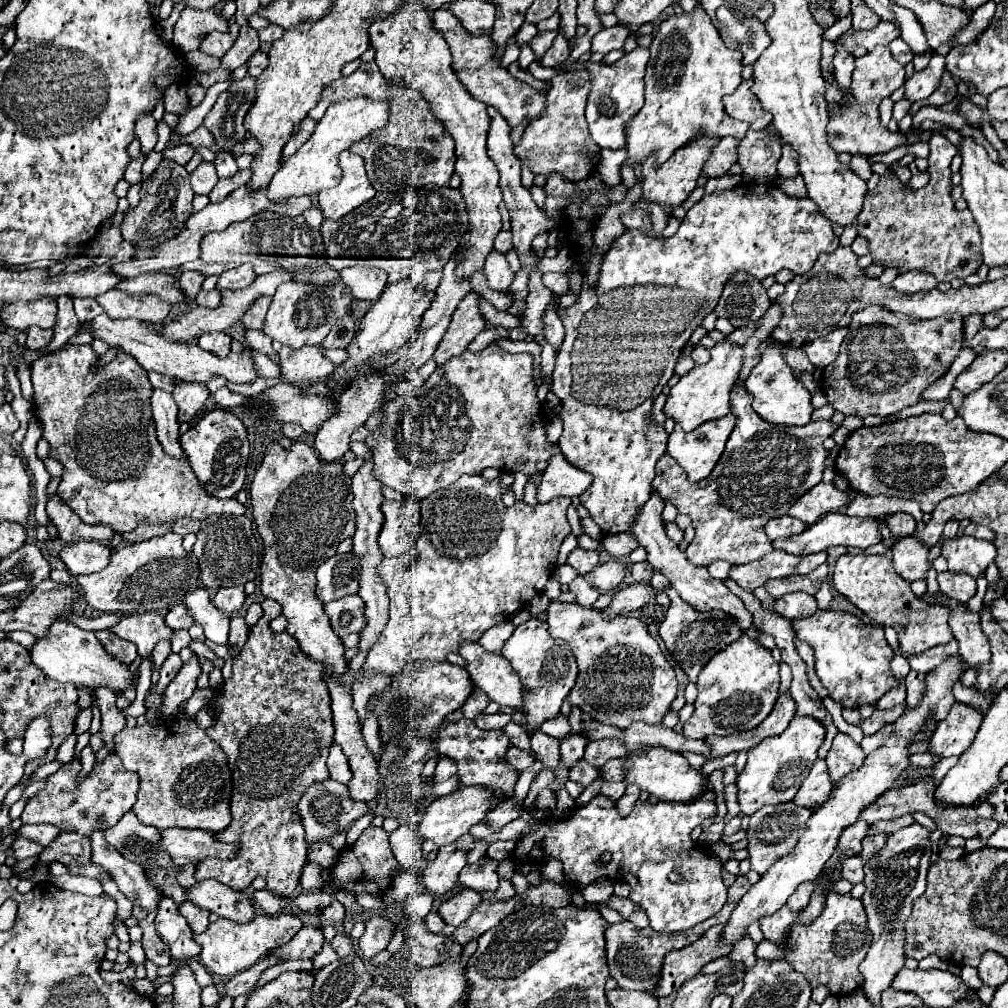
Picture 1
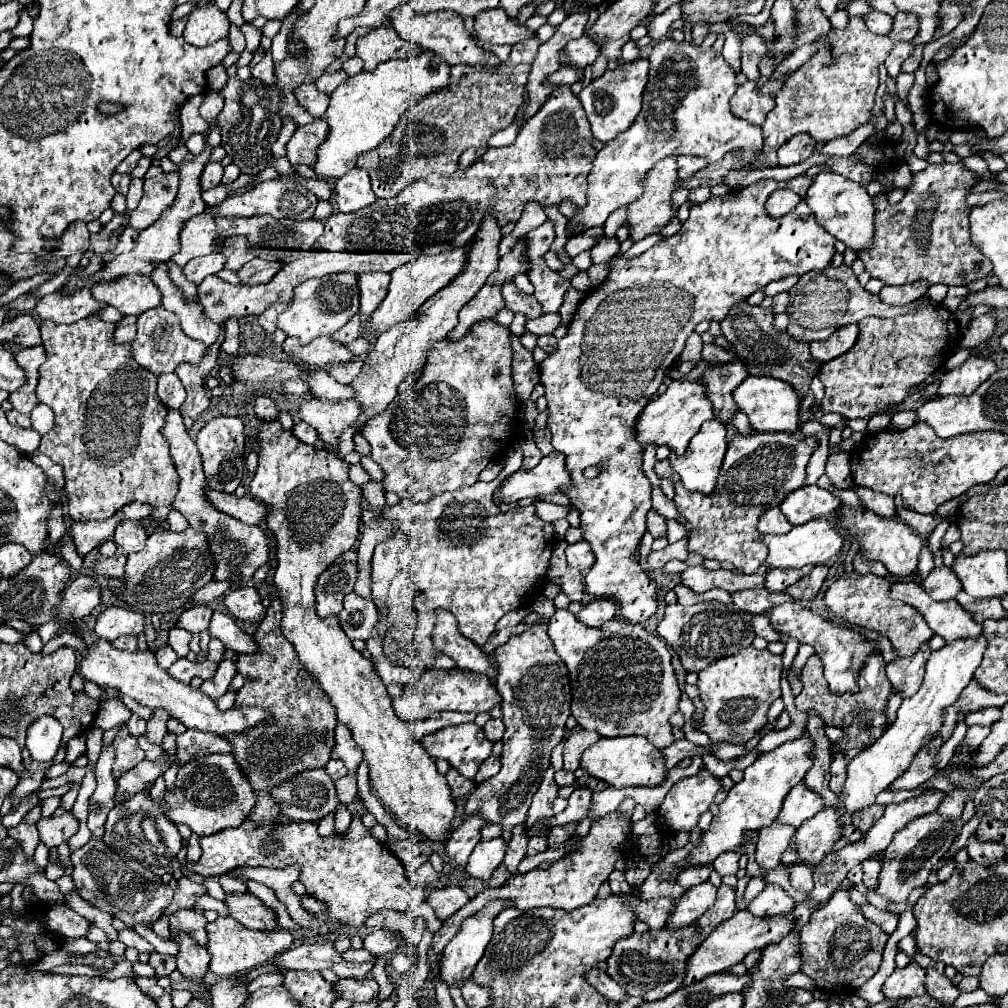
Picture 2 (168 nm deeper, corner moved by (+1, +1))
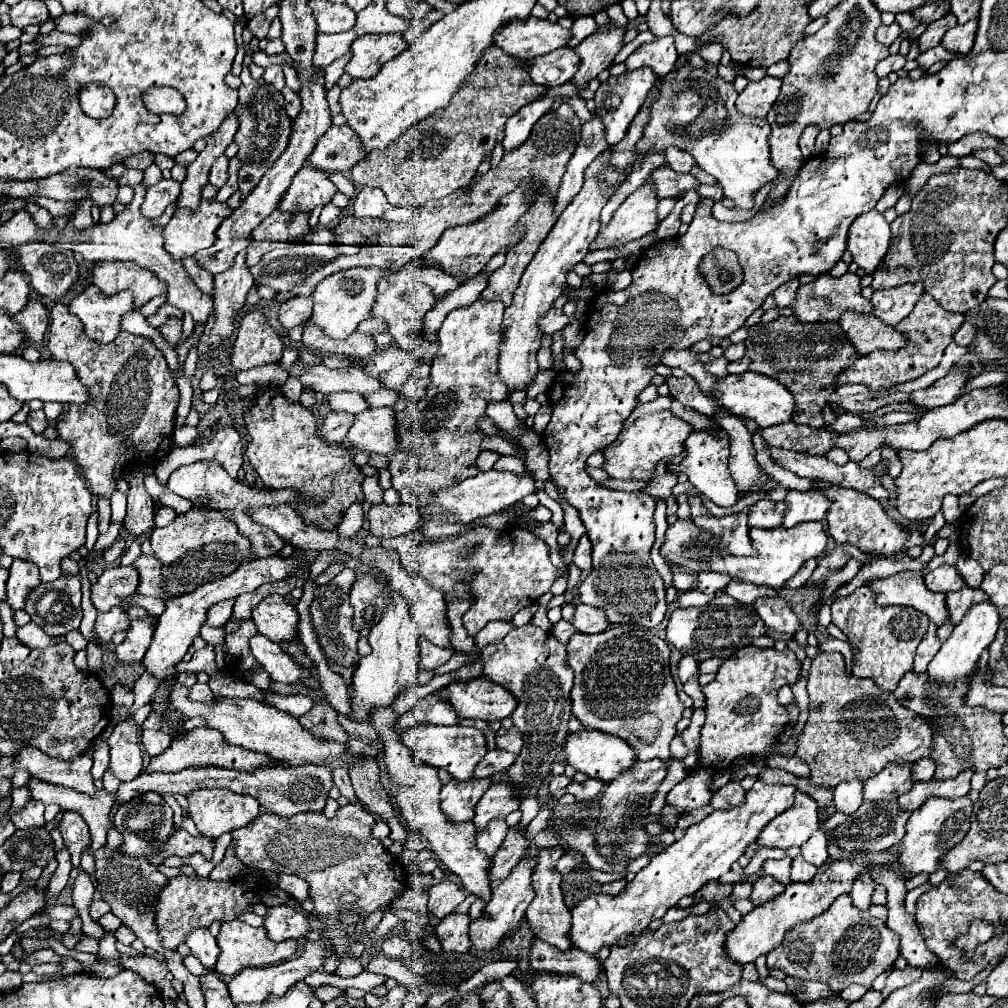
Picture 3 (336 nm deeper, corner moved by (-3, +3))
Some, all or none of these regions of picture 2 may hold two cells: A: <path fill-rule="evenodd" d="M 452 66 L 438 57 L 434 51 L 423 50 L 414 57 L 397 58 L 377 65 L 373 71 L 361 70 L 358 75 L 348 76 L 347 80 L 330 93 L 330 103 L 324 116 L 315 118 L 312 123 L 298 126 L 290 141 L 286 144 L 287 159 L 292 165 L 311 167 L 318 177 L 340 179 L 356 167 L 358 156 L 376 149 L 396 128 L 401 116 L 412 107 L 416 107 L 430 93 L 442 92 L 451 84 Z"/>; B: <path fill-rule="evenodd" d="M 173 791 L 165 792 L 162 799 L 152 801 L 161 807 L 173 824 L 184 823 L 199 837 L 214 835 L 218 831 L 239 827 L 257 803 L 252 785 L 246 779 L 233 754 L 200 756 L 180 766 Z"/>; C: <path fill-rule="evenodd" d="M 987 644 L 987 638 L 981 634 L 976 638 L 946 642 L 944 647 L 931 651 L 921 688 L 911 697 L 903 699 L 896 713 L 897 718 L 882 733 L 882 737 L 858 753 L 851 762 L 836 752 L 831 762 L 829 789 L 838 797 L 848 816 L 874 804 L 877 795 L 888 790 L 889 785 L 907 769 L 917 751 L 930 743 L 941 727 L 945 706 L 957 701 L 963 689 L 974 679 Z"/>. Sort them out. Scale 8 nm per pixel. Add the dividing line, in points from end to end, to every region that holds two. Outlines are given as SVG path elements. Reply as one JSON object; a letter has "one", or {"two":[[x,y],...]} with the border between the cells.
{"A":{"two":[[325,115],[328,123],[328,132],[326,139],[318,148],[316,160],[312,167]]},"B":"one","C":{"two":[[848,762],[845,767],[846,778],[839,797]]}}

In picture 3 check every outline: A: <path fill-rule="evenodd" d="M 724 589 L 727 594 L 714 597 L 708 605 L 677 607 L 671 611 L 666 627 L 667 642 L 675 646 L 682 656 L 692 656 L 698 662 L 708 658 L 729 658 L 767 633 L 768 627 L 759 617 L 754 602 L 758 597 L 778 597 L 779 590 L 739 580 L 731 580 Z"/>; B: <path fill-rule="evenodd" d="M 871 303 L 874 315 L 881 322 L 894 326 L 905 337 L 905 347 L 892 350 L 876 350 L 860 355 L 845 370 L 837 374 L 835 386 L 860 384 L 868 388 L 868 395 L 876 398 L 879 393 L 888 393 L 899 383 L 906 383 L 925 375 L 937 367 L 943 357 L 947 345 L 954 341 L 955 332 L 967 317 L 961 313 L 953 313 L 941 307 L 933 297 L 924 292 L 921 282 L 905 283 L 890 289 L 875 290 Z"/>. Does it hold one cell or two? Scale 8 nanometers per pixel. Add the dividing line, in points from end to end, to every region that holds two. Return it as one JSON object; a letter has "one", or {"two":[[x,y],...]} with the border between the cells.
{"A":{"two":[[726,595],[728,594],[743,604],[753,604]]},"B":{"two":[[924,292],[911,309],[895,327]]}}

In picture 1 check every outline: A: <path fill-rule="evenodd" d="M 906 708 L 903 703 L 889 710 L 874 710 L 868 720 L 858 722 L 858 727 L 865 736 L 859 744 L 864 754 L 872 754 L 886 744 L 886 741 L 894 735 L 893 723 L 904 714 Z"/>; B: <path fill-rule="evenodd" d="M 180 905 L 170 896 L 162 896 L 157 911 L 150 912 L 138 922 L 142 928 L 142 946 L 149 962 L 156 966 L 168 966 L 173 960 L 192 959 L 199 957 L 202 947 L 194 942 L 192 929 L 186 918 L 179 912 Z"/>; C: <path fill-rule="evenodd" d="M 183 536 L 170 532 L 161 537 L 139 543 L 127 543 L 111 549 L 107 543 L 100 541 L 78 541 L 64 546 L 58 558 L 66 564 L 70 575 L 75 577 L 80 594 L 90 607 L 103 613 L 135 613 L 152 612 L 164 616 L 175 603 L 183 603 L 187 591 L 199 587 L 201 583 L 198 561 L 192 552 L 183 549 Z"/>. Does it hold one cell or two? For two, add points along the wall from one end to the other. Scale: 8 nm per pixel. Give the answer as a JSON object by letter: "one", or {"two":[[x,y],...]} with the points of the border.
{"A":{"two":[[892,723],[889,722],[883,725],[865,737]]},"B":{"two":[[155,912],[153,919],[154,929],[168,948],[172,960]]},"C":{"two":[[111,549],[108,562],[102,569],[78,574],[75,577]]}}

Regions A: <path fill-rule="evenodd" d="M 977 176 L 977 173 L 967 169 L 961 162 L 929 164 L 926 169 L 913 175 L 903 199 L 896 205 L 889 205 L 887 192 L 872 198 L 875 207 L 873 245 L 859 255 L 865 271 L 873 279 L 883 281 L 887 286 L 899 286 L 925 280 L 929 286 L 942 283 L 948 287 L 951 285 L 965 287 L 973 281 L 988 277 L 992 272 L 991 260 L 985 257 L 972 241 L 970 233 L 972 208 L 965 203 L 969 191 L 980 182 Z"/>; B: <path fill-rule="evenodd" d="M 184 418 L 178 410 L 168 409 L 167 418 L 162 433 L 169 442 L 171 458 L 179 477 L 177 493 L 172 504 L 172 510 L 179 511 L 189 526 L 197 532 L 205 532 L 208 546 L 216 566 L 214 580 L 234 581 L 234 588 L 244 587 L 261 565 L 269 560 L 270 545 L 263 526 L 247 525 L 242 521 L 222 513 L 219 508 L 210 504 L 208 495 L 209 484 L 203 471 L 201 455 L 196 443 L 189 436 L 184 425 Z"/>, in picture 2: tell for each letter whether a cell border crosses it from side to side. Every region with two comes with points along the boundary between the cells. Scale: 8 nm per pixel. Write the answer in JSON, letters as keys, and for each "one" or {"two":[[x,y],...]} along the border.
{"A":"one","B":"one"}

